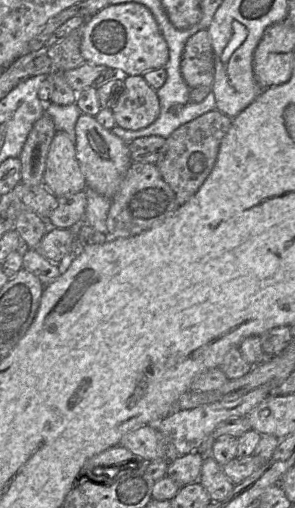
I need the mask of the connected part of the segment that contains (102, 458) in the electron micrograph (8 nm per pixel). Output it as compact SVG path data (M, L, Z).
M116 445L89 458L83 465L80 477L88 477L95 482L102 482L102 477L94 473L93 469L97 467L119 467L119 469L126 470L128 467L137 468L139 464L144 464L147 467L147 462L140 456L121 445Z

